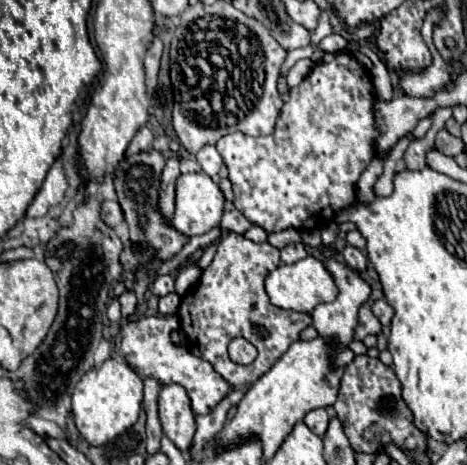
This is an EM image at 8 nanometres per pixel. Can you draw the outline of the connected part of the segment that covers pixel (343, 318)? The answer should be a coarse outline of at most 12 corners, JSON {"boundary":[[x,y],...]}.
{"boundary":[[331,248],[325,268],[339,288],[311,314],[321,336],[347,346],[371,288]]}

